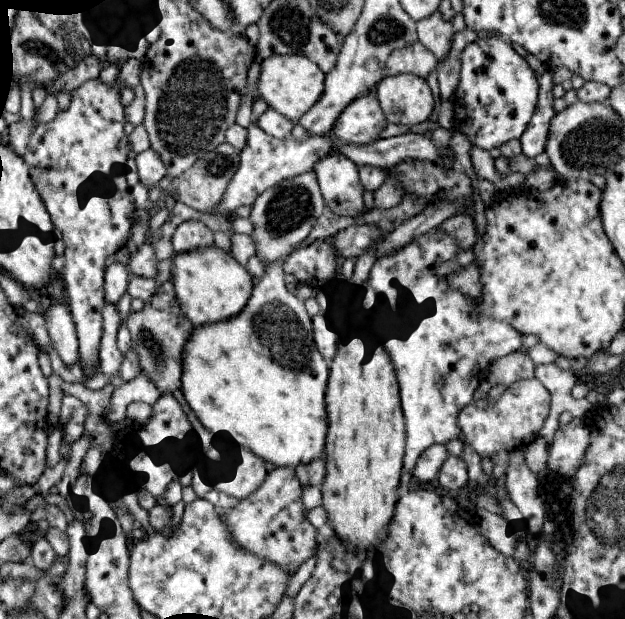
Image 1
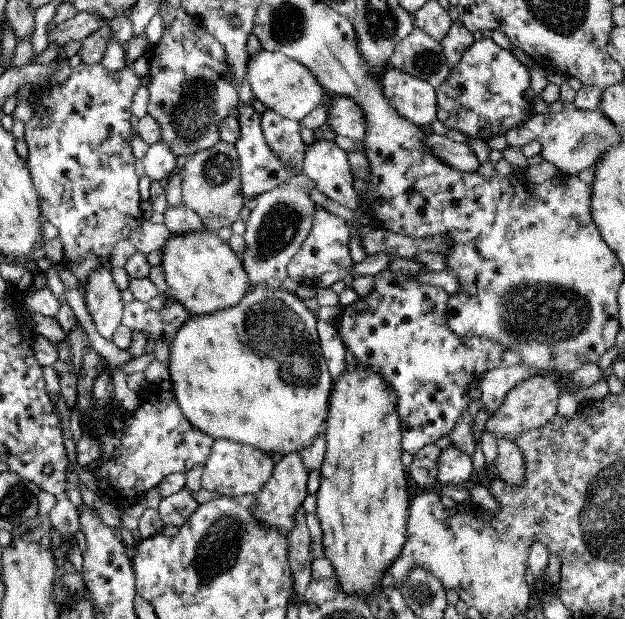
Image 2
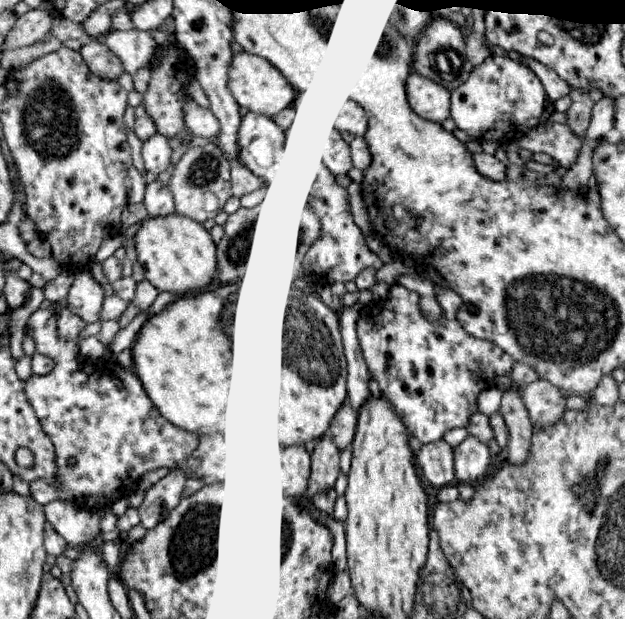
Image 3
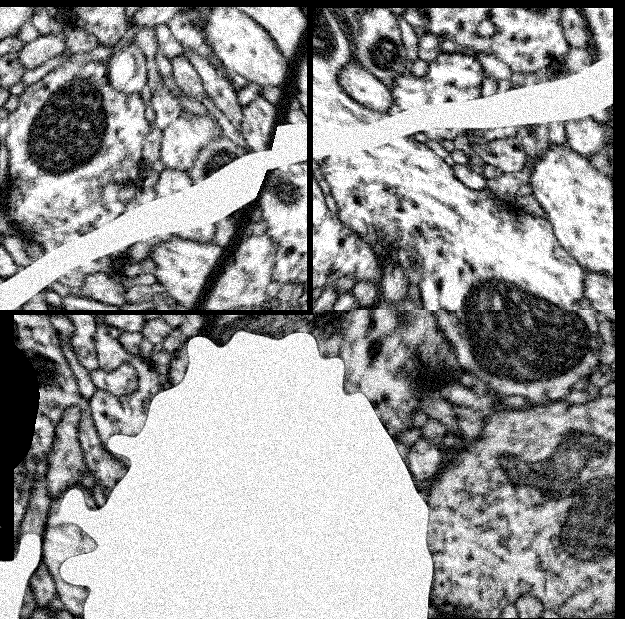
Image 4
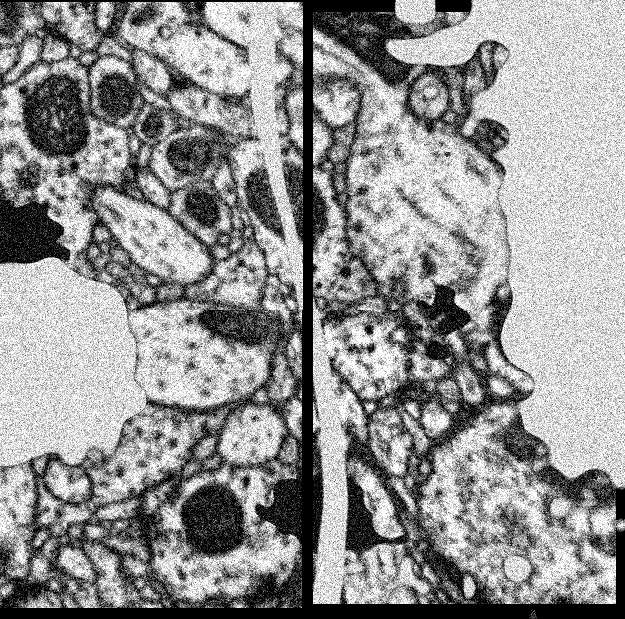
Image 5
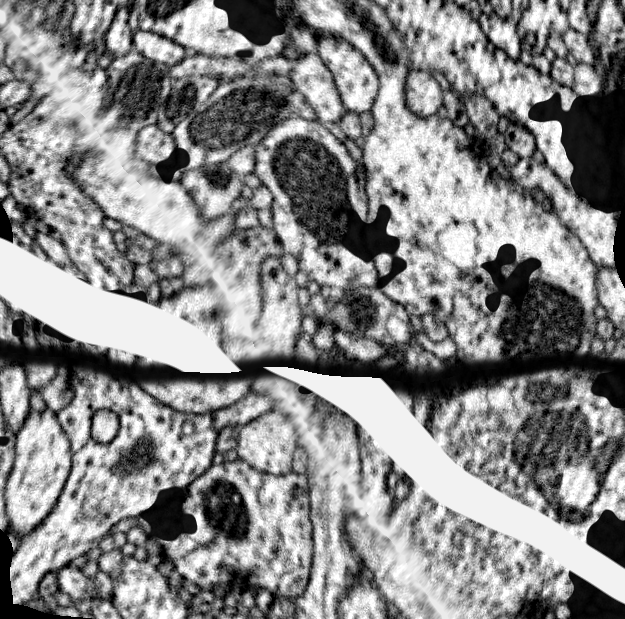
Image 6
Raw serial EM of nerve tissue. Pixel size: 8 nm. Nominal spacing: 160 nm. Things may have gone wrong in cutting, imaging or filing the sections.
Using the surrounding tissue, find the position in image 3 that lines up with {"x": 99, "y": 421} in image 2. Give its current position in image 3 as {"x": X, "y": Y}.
{"x": 75, "y": 414}

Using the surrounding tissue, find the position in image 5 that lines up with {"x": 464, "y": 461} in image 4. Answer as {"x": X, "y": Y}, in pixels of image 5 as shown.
{"x": 476, "y": 440}

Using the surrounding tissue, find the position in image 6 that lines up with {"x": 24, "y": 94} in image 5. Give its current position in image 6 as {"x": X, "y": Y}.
{"x": 45, "y": 114}

